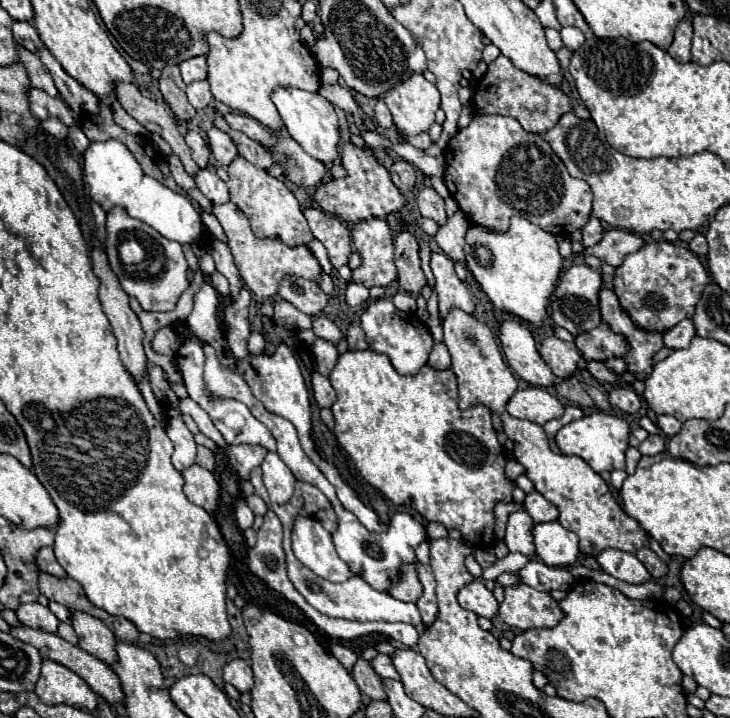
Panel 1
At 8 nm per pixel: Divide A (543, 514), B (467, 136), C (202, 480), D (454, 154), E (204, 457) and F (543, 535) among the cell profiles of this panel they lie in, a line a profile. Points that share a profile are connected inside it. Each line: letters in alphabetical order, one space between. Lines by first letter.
A
B D
C
E
F

